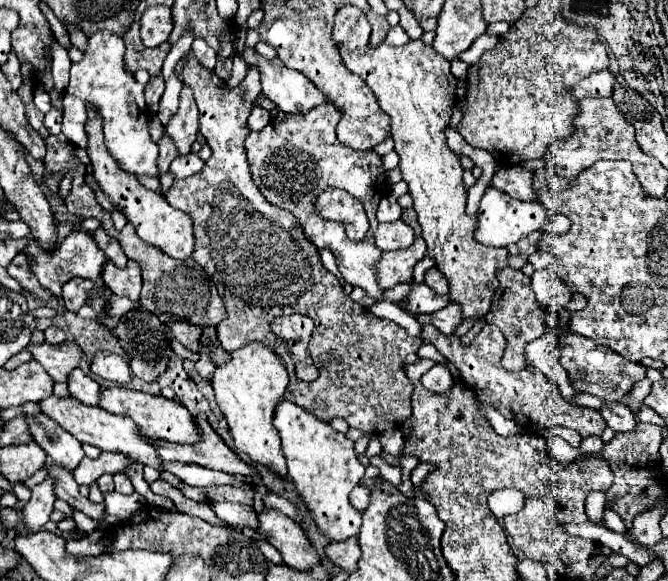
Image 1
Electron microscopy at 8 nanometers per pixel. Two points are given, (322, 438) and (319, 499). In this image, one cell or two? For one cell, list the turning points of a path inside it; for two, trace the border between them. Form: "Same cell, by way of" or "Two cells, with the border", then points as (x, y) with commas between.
Same cell, by way of (322, 481)

